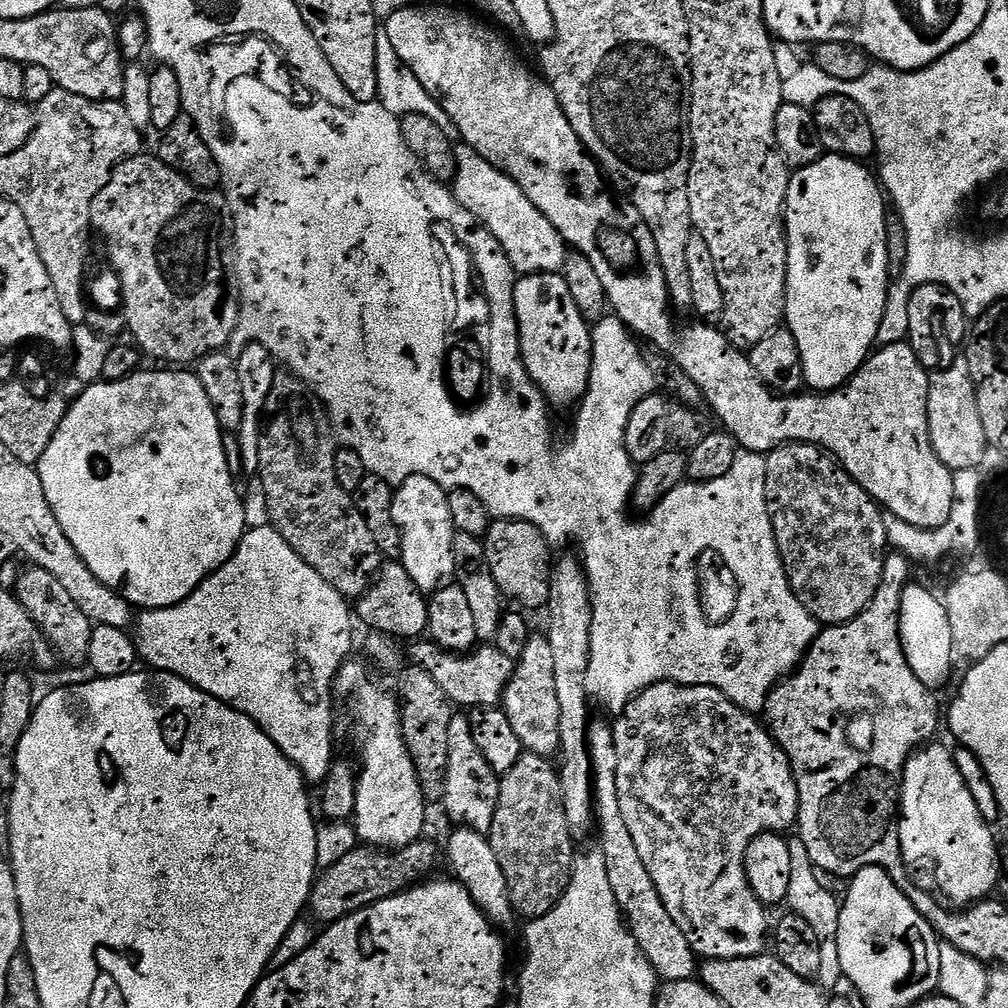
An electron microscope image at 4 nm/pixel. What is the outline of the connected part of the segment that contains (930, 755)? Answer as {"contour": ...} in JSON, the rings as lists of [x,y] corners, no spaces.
{"contour":[[[936,743],[913,752],[904,767],[898,813],[902,864],[920,876],[927,874],[929,864],[935,891],[949,905],[978,904],[995,893],[992,891],[1000,880],[1000,852],[951,750]]]}

